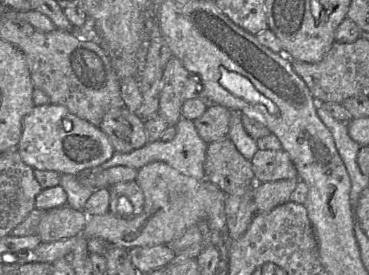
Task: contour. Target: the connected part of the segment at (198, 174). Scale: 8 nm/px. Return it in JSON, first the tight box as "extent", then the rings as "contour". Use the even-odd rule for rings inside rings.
{"extent":[96,118,207,180],"contour":[[[180,118],[175,125],[176,135],[167,142],[157,140],[147,142],[143,147],[135,149],[128,153],[115,152],[112,157],[96,169],[107,169],[114,166],[128,166],[140,169],[148,163],[162,161],[175,168],[184,175],[193,177],[198,180],[205,180],[204,162],[206,156],[207,143],[199,136],[193,120]]]}

